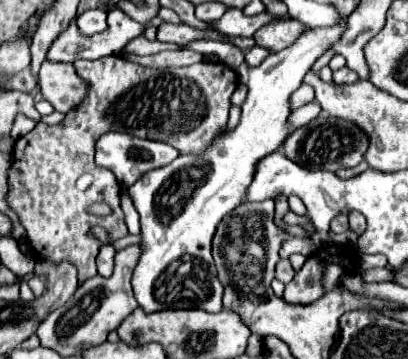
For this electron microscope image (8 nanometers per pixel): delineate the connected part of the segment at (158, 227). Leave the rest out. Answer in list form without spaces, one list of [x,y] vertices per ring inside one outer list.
[[[340,17],[340,21],[334,27],[308,29],[290,47],[282,49],[280,53],[268,55],[256,67],[242,63],[236,69],[236,73],[240,81],[248,87],[248,95],[242,105],[242,115],[236,129],[216,137],[202,153],[178,155],[170,165],[146,173],[144,177],[140,177],[140,181],[136,181],[132,187],[126,189],[140,215],[140,225],[142,225],[140,229],[142,253],[132,273],[132,289],[144,313],[154,313],[160,309],[206,309],[206,311],[222,309],[222,285],[218,281],[212,251],[210,251],[216,227],[224,215],[234,211],[246,199],[246,191],[248,191],[248,185],[252,183],[256,163],[262,157],[278,151],[282,143],[286,141],[288,137],[286,119],[290,115],[290,101],[288,101],[290,95],[302,85],[304,75],[312,69],[316,59],[322,57],[334,43],[340,41],[346,27],[348,27],[348,17]]]

